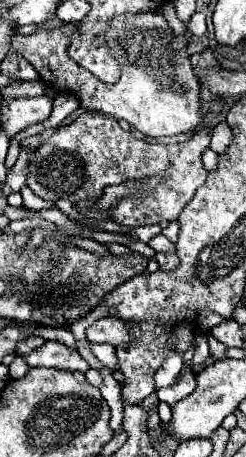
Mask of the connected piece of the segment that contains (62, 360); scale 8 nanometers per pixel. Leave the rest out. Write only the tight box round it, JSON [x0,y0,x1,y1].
[23,342,91,372]

